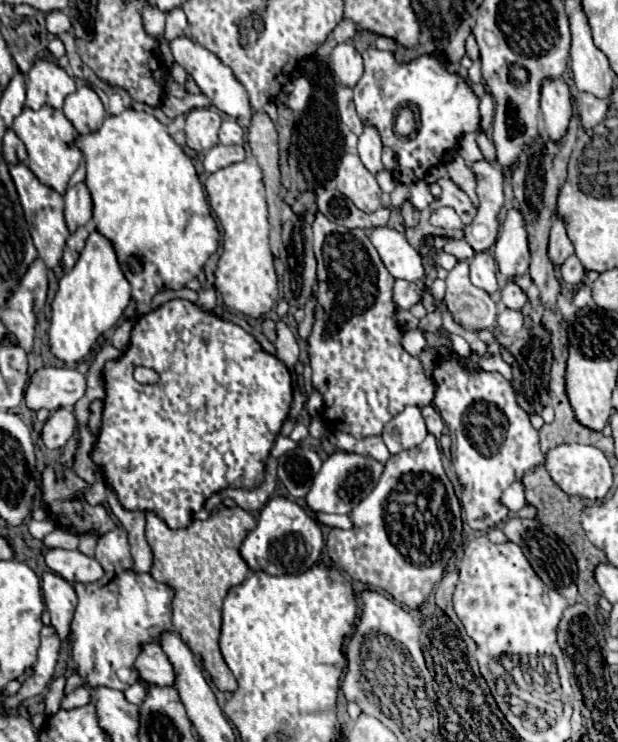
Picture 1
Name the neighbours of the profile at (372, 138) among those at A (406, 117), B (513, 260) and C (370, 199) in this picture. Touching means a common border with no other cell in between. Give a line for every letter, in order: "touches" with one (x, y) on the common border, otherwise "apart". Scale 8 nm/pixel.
A: apart
B: apart
C: touches (363, 163)

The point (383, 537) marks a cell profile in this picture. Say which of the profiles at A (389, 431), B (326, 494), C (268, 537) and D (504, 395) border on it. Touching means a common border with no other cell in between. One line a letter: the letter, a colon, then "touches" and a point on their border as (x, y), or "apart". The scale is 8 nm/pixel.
A: touches (411, 447)
B: touches (369, 492)
C: touches (324, 542)
D: touches (461, 510)

